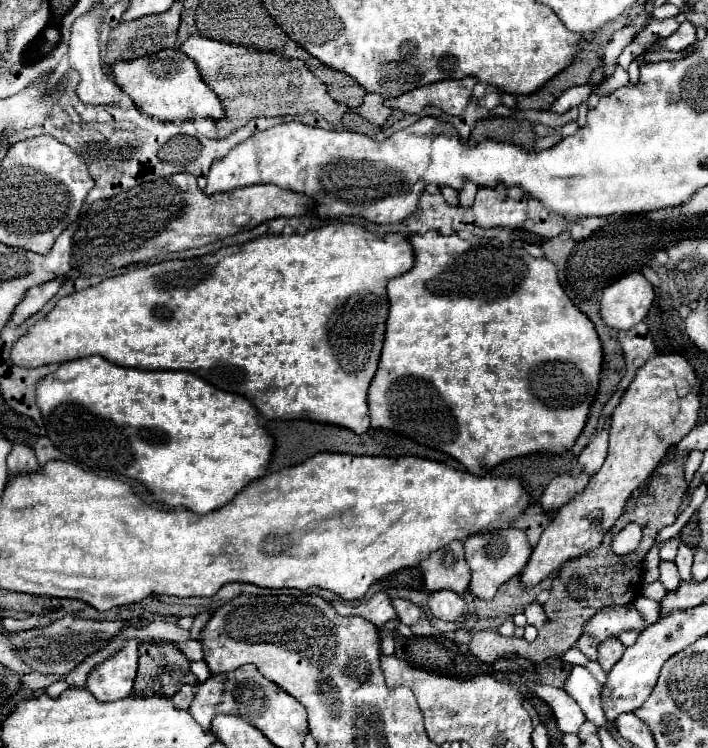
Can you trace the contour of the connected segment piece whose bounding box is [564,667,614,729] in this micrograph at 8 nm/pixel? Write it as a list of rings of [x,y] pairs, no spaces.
[[[572,667],[572,673],[564,685],[564,691],[574,697],[574,701],[580,705],[588,721],[592,721],[596,727],[614,729],[614,723],[606,719],[602,709],[602,701],[600,701],[602,687],[586,667]]]

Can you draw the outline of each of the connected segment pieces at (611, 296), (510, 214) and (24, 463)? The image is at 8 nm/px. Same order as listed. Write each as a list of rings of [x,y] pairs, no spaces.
[[[630,271],[604,289],[600,307],[608,327],[626,331],[638,325],[654,299],[654,289],[640,271]]]
[[[482,187],[474,199],[474,215],[480,227],[518,229],[526,221],[526,195],[520,187]]]
[[[16,443],[8,455],[8,473],[16,475],[16,473],[34,471],[34,469],[38,469],[38,461],[32,447]]]

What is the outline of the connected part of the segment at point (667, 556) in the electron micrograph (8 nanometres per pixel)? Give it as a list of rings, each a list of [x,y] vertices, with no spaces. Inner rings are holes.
[[[674,537],[674,539],[668,539],[660,545],[660,559],[662,561],[674,561],[676,557],[676,551],[678,551],[678,545],[680,545],[680,537]]]

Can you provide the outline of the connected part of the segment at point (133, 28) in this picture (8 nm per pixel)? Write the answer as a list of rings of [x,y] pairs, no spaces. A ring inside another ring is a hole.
[[[176,1],[166,13],[160,13],[160,15],[146,15],[146,17],[140,17],[140,19],[134,19],[134,21],[128,21],[128,23],[118,23],[112,31],[110,31],[110,39],[108,39],[108,45],[106,45],[106,63],[114,63],[116,59],[136,59],[136,57],[142,57],[142,55],[154,55],[162,49],[168,49],[168,47],[174,47],[176,43],[176,33],[178,33],[178,27],[180,27],[180,21],[182,21],[182,1]]]

